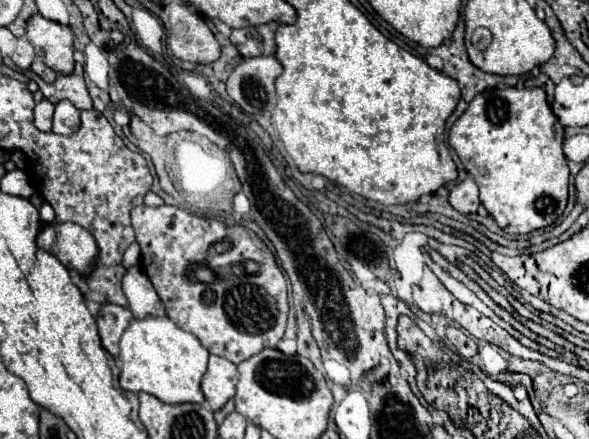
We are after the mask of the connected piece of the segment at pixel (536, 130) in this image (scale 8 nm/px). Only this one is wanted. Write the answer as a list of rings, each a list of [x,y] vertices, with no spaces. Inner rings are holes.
[[[492,88],[478,94],[468,110],[454,122],[448,134],[450,146],[456,150],[464,168],[472,174],[480,188],[480,200],[496,224],[508,234],[528,234],[538,228],[552,226],[564,214],[568,202],[568,160],[562,152],[564,128],[546,102],[542,88]]]

